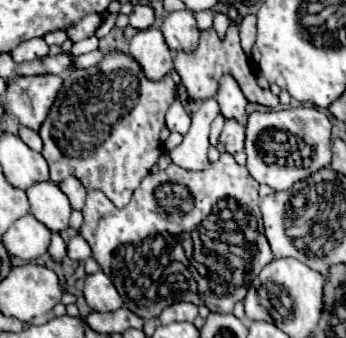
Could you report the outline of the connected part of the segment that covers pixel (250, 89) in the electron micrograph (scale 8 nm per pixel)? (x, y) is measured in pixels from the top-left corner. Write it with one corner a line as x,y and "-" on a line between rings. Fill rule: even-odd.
236,22
228,24
228,30
226,30
224,38
220,38
214,28
200,32
198,50
192,52
192,54
178,52
176,58
174,58
174,68
180,74
180,82
184,84
186,92
188,92
188,98
194,100
194,102
214,98
218,94
220,78
224,74
230,74
238,82
238,86
244,92
248,102
256,102
256,104
262,104
262,106
268,106
268,108
278,108
280,106
276,94
272,94
270,90
262,90
256,84
256,74
252,70
252,64
250,64
250,60
246,58
246,54
240,48
240,36
238,36
238,24

